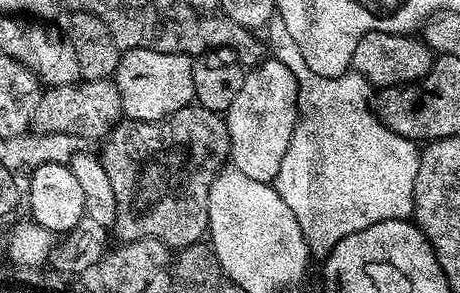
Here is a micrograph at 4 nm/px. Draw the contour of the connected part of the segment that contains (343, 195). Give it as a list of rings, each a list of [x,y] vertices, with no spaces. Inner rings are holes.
[[[275,16],[270,19],[270,25],[268,27],[268,33],[270,33],[270,46],[268,42],[268,50],[272,53],[273,61],[284,64],[284,68],[288,68],[288,72],[292,72],[296,76],[298,81],[298,122],[294,126],[294,135],[292,140],[288,144],[288,152],[284,152],[284,160],[280,164],[280,172],[274,178],[272,183],[275,190],[284,200],[284,204],[288,204],[288,208],[292,208],[292,216],[296,216],[296,220],[300,224],[302,234],[306,238],[306,243],[310,247],[317,247],[317,242],[323,242],[326,248],[340,244],[340,240],[344,240],[346,236],[352,236],[356,232],[360,232],[364,228],[372,228],[372,224],[380,224],[383,217],[388,220],[396,220],[401,218],[403,220],[409,219],[414,212],[414,185],[416,184],[416,172],[418,171],[418,156],[420,153],[419,147],[415,143],[411,142],[409,138],[400,136],[396,132],[392,132],[389,125],[385,121],[382,122],[369,110],[366,105],[370,102],[370,93],[372,93],[372,87],[369,82],[364,80],[364,76],[355,74],[353,72],[347,72],[336,76],[335,78],[329,78],[328,76],[320,76],[316,72],[312,72],[312,68],[308,68],[308,64],[304,60],[304,56],[300,52],[300,48],[296,48],[296,40],[292,40],[292,36],[288,32],[288,28],[282,23],[281,18]],[[394,178],[394,210],[386,210],[385,214],[382,211],[382,202],[386,202],[390,198],[390,181]]]

